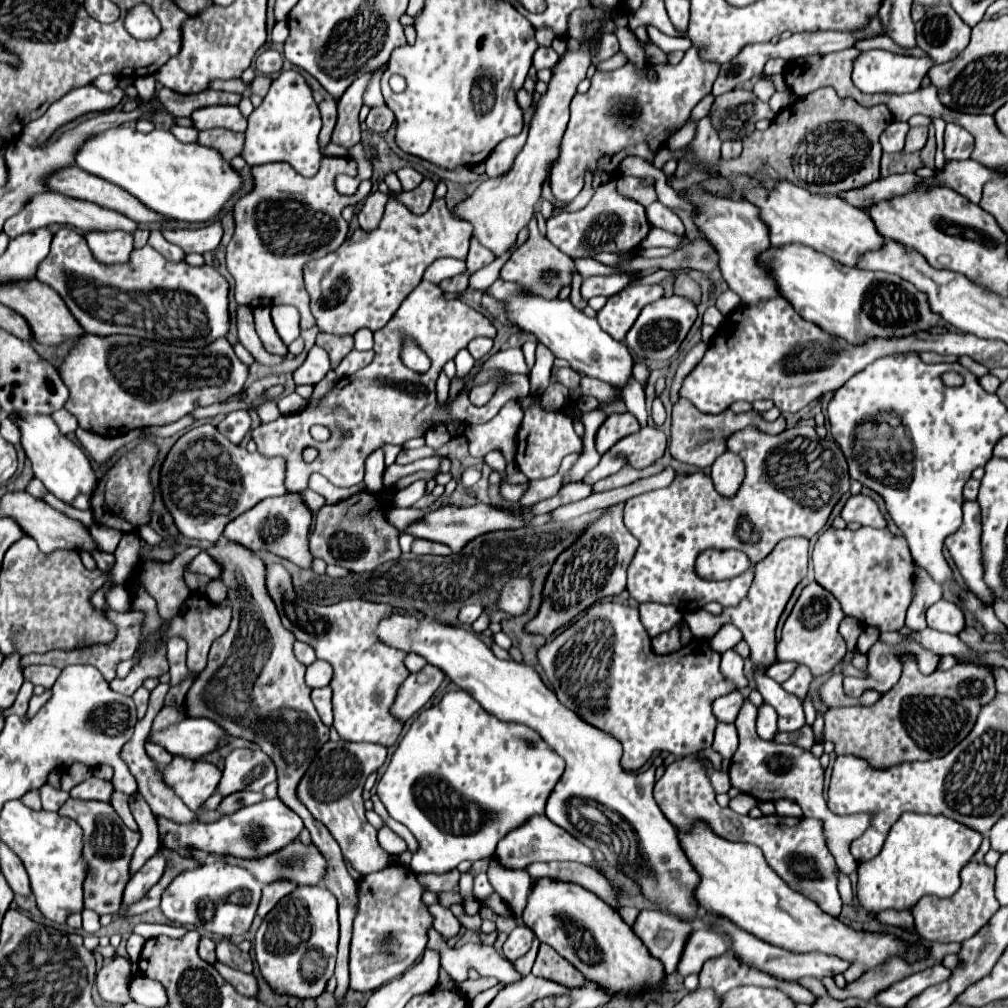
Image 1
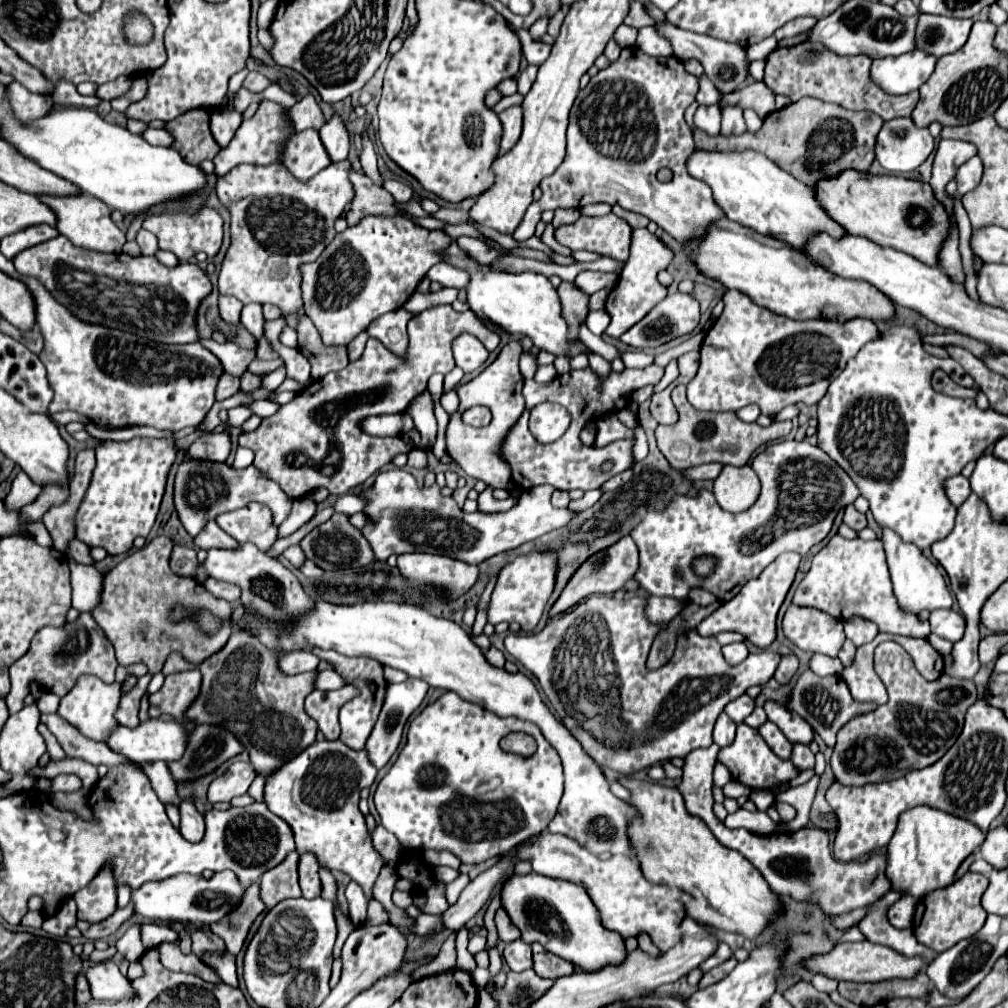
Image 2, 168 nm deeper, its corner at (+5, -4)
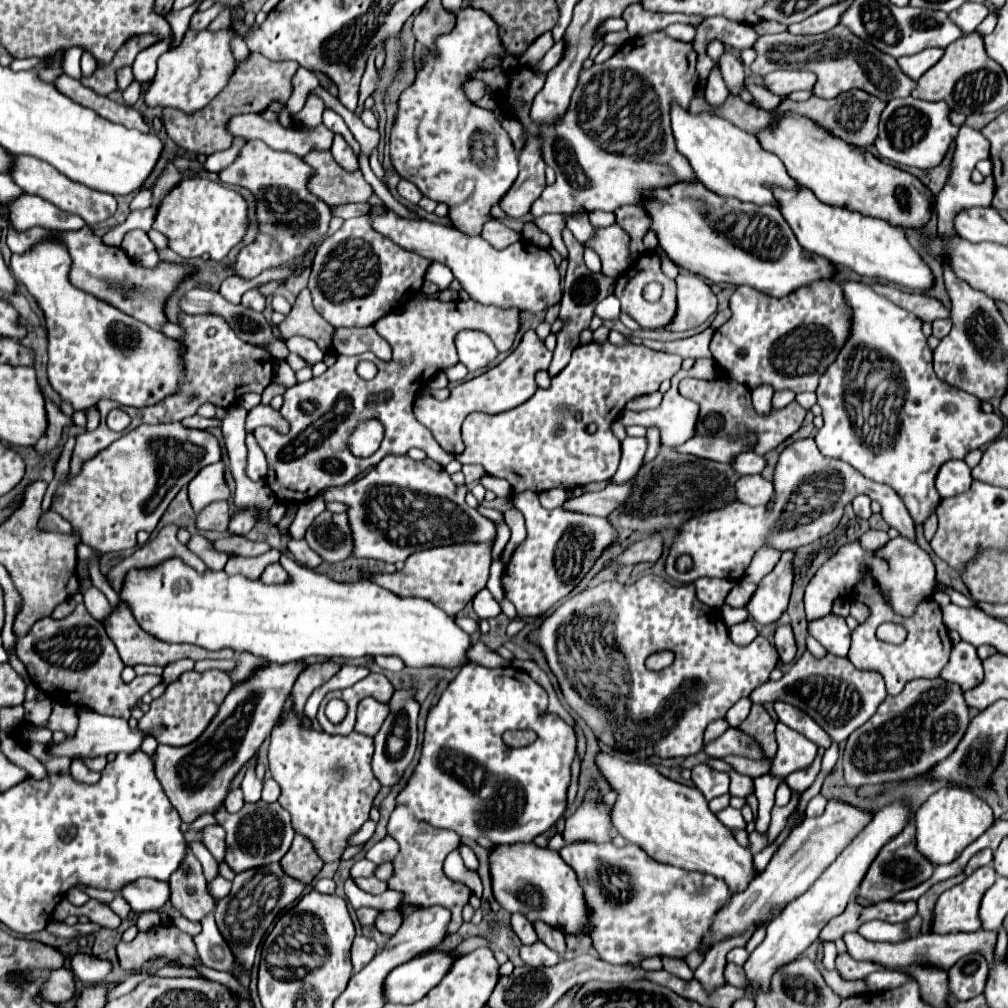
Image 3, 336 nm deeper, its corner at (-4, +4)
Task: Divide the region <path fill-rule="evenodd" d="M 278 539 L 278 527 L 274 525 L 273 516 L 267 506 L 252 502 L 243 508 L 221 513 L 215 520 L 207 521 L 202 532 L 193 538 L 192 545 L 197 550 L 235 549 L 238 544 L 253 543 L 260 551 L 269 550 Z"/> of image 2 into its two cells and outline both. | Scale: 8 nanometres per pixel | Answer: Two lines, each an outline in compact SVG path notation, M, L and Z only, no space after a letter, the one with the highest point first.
M257 502L221 513L214 521L237 544L253 543L263 552L269 550L278 539L278 527L274 525L271 511Z
M214 520L207 521L202 532L199 532L198 536L193 538L192 545L197 550L209 550L213 548L235 549L238 547L237 541L230 535L227 535Z

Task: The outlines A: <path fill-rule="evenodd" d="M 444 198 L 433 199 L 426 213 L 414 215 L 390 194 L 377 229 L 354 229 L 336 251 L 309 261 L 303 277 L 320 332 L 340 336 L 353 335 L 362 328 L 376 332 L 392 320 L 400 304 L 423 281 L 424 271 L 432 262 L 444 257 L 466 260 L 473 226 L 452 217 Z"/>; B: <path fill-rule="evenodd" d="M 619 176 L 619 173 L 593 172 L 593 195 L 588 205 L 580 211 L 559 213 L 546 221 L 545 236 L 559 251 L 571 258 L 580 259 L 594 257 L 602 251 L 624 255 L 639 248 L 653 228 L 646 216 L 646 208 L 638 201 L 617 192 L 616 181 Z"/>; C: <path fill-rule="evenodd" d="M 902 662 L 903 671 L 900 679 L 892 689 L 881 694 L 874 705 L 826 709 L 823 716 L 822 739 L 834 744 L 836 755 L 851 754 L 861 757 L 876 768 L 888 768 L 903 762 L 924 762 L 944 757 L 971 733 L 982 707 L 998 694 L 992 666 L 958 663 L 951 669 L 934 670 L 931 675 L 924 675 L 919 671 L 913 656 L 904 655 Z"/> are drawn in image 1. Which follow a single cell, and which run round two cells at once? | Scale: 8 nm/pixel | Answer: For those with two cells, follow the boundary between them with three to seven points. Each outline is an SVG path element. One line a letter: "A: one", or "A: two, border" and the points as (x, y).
A: one
B: one
C: one

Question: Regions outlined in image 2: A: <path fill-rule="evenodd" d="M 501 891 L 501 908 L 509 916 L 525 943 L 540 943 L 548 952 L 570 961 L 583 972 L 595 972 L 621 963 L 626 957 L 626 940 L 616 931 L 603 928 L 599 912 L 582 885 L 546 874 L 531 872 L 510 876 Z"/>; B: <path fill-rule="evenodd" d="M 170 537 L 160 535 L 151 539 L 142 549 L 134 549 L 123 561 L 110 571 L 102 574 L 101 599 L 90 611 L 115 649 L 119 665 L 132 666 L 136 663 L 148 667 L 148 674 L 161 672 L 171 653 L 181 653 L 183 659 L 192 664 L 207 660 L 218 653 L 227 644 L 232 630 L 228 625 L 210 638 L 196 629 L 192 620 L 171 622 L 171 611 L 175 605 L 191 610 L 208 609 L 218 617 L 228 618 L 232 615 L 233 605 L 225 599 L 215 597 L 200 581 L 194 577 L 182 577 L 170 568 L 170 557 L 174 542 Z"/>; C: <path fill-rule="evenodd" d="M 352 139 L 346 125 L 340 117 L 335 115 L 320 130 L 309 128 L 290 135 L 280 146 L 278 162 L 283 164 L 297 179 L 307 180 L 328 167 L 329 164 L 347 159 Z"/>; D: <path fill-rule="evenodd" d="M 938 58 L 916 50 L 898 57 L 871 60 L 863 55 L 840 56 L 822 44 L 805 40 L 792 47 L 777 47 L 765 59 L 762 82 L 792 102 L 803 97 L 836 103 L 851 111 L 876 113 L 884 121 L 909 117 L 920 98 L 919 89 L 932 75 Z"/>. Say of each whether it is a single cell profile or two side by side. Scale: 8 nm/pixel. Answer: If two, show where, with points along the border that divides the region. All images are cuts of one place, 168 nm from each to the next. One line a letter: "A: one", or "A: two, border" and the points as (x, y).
A: one
B: one
C: two, border (319, 130), (319, 138), (326, 154), (332, 161)
D: two, border (872, 60), (870, 77), (881, 88), (892, 94), (917, 90)

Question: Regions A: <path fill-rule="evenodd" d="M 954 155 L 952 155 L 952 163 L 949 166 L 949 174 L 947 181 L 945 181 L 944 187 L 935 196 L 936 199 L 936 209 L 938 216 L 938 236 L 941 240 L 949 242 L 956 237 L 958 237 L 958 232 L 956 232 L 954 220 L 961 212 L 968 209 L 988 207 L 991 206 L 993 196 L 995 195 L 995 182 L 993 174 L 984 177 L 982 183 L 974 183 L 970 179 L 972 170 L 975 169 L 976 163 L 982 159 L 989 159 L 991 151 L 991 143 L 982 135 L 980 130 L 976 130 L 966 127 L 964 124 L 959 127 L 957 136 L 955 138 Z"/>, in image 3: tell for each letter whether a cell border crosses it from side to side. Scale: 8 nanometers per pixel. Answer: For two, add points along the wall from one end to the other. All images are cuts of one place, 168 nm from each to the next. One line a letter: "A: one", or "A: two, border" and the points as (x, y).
A: one

